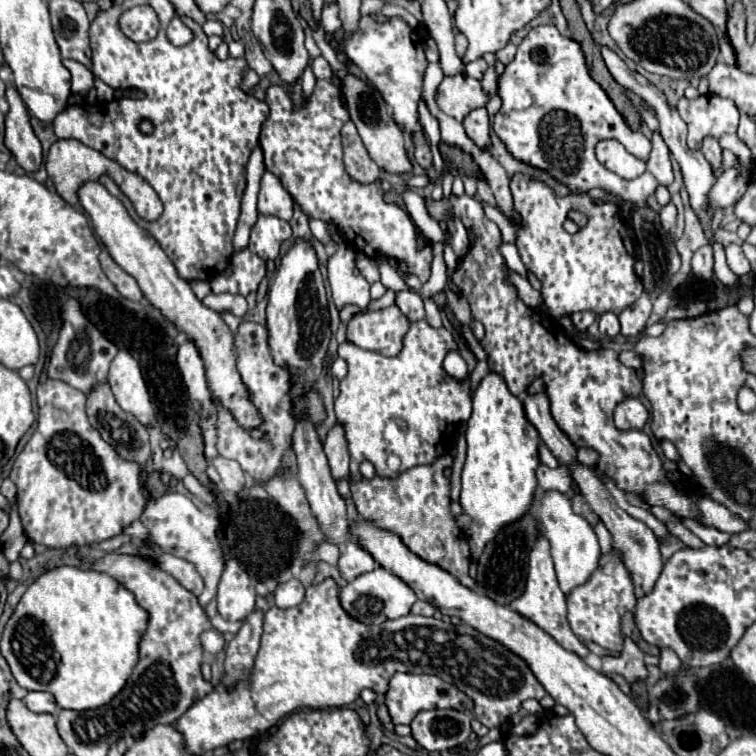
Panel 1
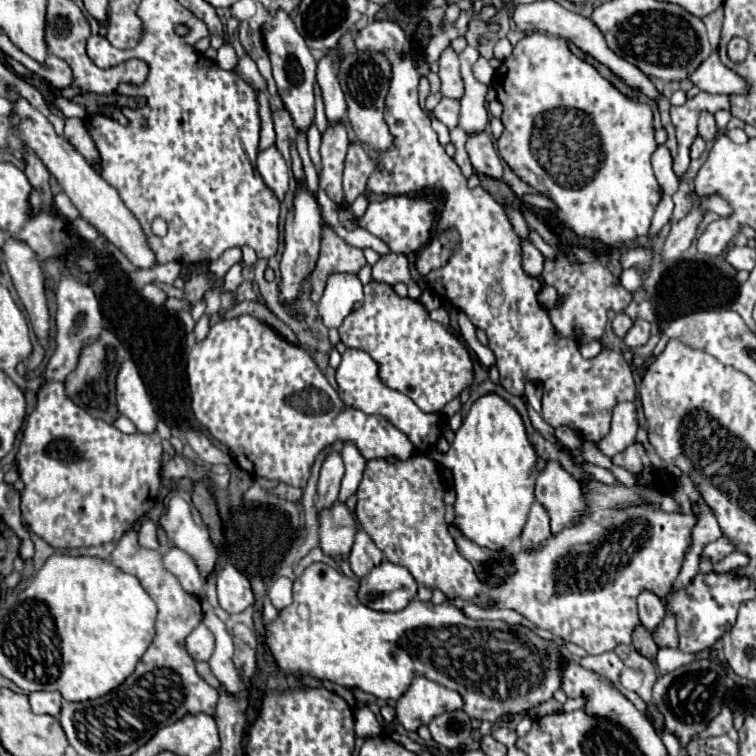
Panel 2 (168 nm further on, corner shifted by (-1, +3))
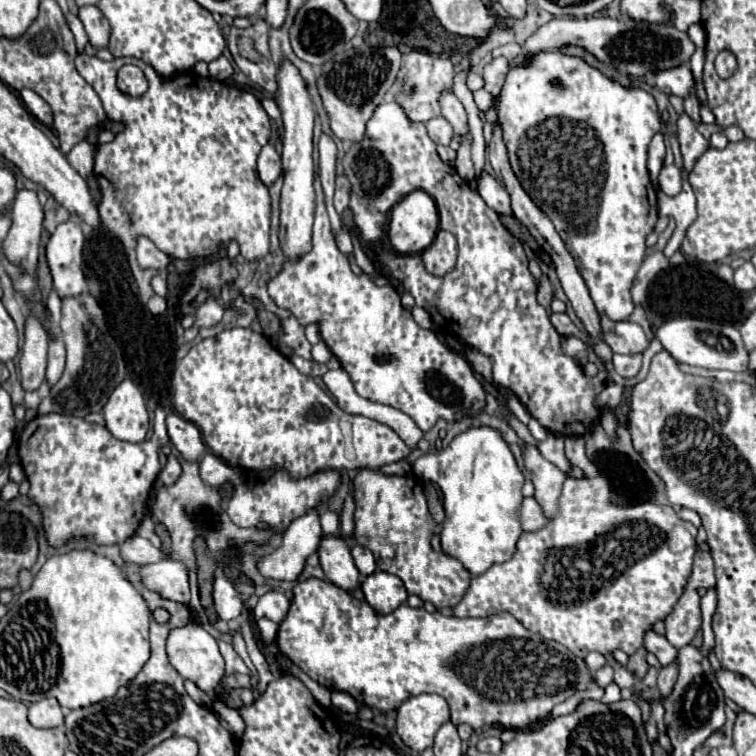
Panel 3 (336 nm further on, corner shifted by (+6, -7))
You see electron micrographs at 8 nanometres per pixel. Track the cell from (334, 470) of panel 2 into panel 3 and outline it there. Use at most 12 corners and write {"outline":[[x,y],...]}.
{"outline":[[319,511],[287,527],[281,549],[257,563],[293,581],[321,541]]}

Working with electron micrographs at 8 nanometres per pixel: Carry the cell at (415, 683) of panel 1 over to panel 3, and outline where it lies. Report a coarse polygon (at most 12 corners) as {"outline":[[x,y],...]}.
{"outline":[[439,695],[409,697],[397,709],[397,733],[407,747],[433,745],[449,721]]}

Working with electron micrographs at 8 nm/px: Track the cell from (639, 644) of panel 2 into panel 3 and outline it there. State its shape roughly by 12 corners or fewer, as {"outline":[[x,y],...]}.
{"outline":[[643,647],[629,657],[627,669],[645,677],[649,665]]}

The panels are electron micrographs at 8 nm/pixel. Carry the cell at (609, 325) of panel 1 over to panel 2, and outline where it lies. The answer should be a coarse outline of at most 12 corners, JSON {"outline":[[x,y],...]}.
{"outline":[[618,313],[612,329],[618,337],[630,331],[634,319],[626,313]]}

